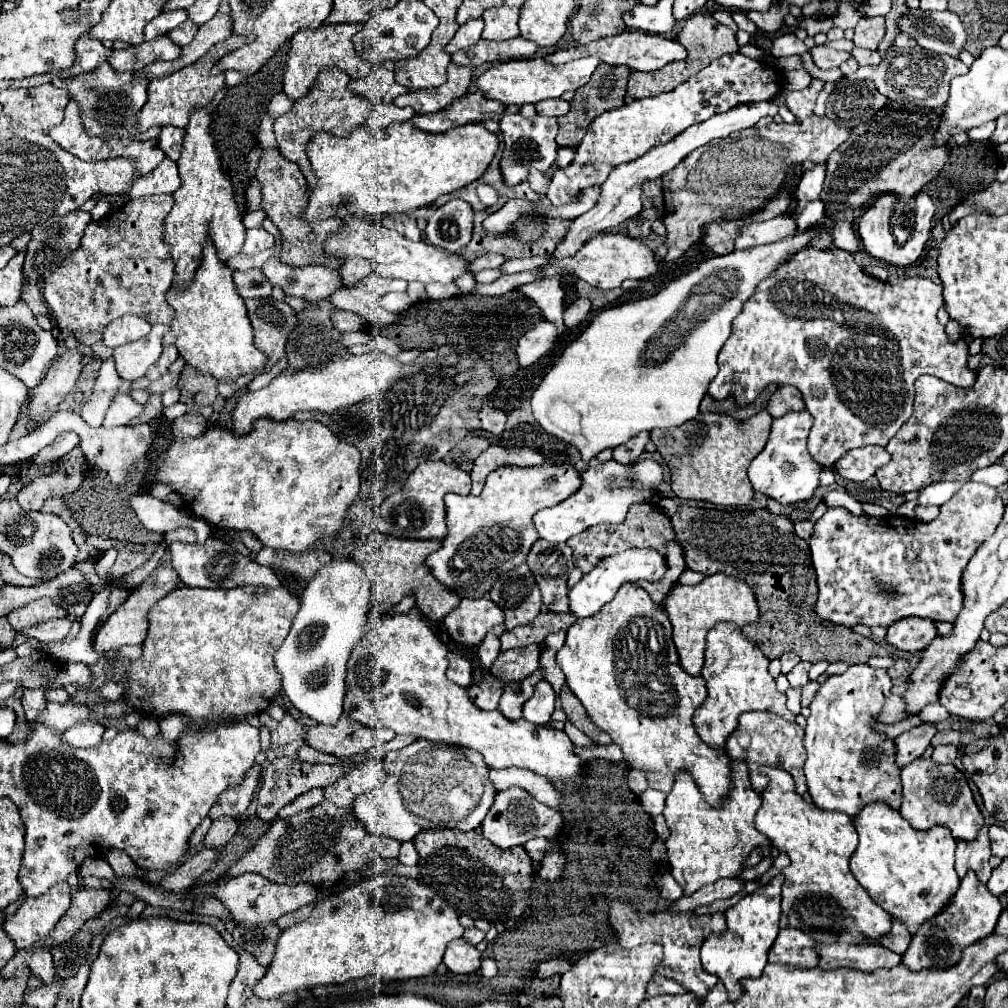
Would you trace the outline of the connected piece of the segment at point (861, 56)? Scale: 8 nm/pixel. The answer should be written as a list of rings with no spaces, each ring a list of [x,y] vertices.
[[[854,48],[852,56],[858,60],[860,66],[876,66],[880,62],[880,54],[878,52],[864,50],[864,48]]]

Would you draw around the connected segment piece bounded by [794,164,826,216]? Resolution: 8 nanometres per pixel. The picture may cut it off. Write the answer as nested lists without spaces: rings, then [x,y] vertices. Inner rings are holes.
[[[816,164],[812,170],[804,172],[804,176],[802,176],[800,184],[798,184],[798,190],[796,190],[796,210],[794,210],[794,216],[800,214],[800,210],[806,206],[806,202],[820,198],[824,176],[826,176],[826,164]]]

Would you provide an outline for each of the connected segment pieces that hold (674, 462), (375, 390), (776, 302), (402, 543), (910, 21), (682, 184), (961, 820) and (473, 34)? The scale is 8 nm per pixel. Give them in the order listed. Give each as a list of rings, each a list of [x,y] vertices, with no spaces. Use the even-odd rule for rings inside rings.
[[[766,410],[744,422],[726,414],[700,414],[678,428],[650,432],[650,440],[656,444],[664,464],[670,468],[670,488],[678,498],[704,500],[722,506],[742,506],[754,496],[748,480],[748,466],[766,446],[770,424],[772,416]]]
[[[370,352],[362,356],[346,356],[336,358],[330,364],[314,370],[298,370],[298,372],[282,372],[268,386],[256,392],[246,392],[236,408],[232,432],[244,436],[252,430],[252,424],[258,418],[270,418],[276,422],[292,418],[298,410],[318,410],[318,412],[334,412],[344,406],[352,406],[370,396],[380,396],[390,390],[390,384],[398,380],[402,364],[392,356],[382,352]]]
[[[804,248],[800,250],[790,262],[778,266],[768,278],[764,278],[756,292],[746,300],[746,304],[742,306],[742,312],[734,318],[734,328],[730,338],[726,340],[726,344],[722,346],[720,354],[718,354],[718,366],[720,372],[716,376],[714,382],[710,382],[708,386],[708,396],[712,396],[714,400],[724,400],[724,398],[734,398],[738,406],[746,406],[750,402],[754,402],[758,398],[758,394],[772,382],[776,384],[792,384],[802,392],[806,410],[812,414],[814,424],[810,428],[810,436],[808,436],[808,452],[812,454],[812,458],[816,462],[820,462],[822,466],[832,466],[842,454],[846,454],[852,448],[858,446],[866,446],[866,444],[880,444],[886,446],[890,442],[890,438],[894,438],[894,434],[900,430],[900,426],[910,418],[912,414],[912,402],[914,402],[914,382],[918,376],[922,374],[930,374],[936,376],[940,380],[946,380],[952,386],[958,388],[970,388],[976,382],[976,372],[972,372],[968,368],[968,334],[962,334],[962,338],[952,344],[944,332],[944,326],[938,322],[936,312],[938,308],[944,306],[942,300],[942,286],[934,284],[928,278],[908,278],[902,280],[898,284],[890,284],[890,282],[882,282],[876,280],[872,276],[868,276],[852,258],[852,254],[838,250],[838,248],[830,248],[830,250],[814,250],[814,248]]]
[[[376,530],[370,532],[366,540],[360,542],[350,554],[350,558],[360,558],[360,566],[364,568],[368,580],[372,582],[374,590],[370,606],[378,606],[380,612],[390,612],[392,606],[396,606],[396,602],[400,602],[406,594],[414,594],[416,606],[432,622],[438,622],[448,612],[452,612],[460,604],[460,596],[442,582],[438,582],[424,564],[426,558],[440,548],[440,544],[442,544],[440,540],[416,540],[416,538],[408,540],[408,538],[386,536]]]
[[[910,10],[900,18],[902,32],[910,34],[918,46],[936,54],[948,54],[958,58],[966,42],[962,22],[952,12],[922,12]]]
[[[810,116],[804,122],[794,124],[772,122],[762,128],[748,128],[696,148],[674,170],[662,176],[666,208],[664,226],[668,230],[664,244],[668,248],[676,246],[688,250],[702,238],[706,224],[744,218],[758,212],[756,208],[762,208],[778,192],[780,164],[790,166],[806,160],[826,162],[830,152],[848,140],[848,136],[850,130],[838,126],[834,120]],[[752,200],[760,200],[762,204],[752,206]]]
[[[918,758],[900,772],[902,806],[900,816],[910,822],[914,830],[930,830],[932,826],[946,826],[954,840],[974,840],[984,826],[984,816],[978,810],[964,774],[954,764],[934,764],[932,758]]]
[[[482,18],[468,20],[466,24],[462,24],[462,26],[458,28],[458,32],[454,34],[454,38],[452,38],[450,44],[446,46],[446,52],[448,52],[448,54],[454,54],[454,52],[458,52],[458,50],[462,50],[462,48],[468,48],[468,46],[476,44],[476,42],[480,40],[482,28],[484,28]]]

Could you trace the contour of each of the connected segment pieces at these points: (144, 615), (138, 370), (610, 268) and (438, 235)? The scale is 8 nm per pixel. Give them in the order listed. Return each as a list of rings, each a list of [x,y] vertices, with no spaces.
[[[166,548],[164,556],[160,558],[160,562],[154,568],[154,572],[138,588],[134,588],[130,592],[126,602],[120,604],[120,608],[104,624],[100,624],[100,628],[96,632],[96,638],[94,638],[94,650],[98,650],[98,652],[112,652],[112,650],[118,650],[124,644],[142,644],[144,638],[146,638],[146,632],[148,632],[148,610],[160,598],[164,598],[168,592],[172,592],[178,586],[178,582],[180,582],[178,572],[172,568],[170,550]]]
[[[154,324],[152,332],[136,342],[114,348],[116,370],[124,380],[138,380],[162,354],[162,336],[168,332],[166,324]]]
[[[612,232],[598,234],[596,238],[588,240],[583,245],[578,255],[558,262],[562,262],[562,268],[558,268],[556,276],[563,273],[576,274],[578,278],[586,280],[588,284],[592,284],[596,288],[604,288],[604,290],[618,288],[628,278],[642,280],[642,278],[648,278],[658,272],[658,262],[654,258],[654,250],[650,250],[644,242],[634,240],[620,232],[618,234],[612,234]]]
[[[450,200],[438,206],[426,226],[428,242],[456,252],[456,246],[466,246],[472,236],[472,208],[462,200]]]

